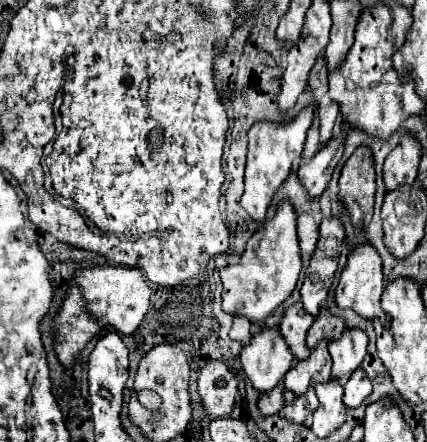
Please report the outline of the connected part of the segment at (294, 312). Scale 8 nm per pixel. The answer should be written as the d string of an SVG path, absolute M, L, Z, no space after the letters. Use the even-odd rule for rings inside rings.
M300 301L290 305L284 311L280 329L282 329L284 339L292 347L292 353L294 353L296 359L306 359L310 355L310 349L306 345L306 331L310 329L312 323L314 323L312 315L308 315L308 311L304 311Z

